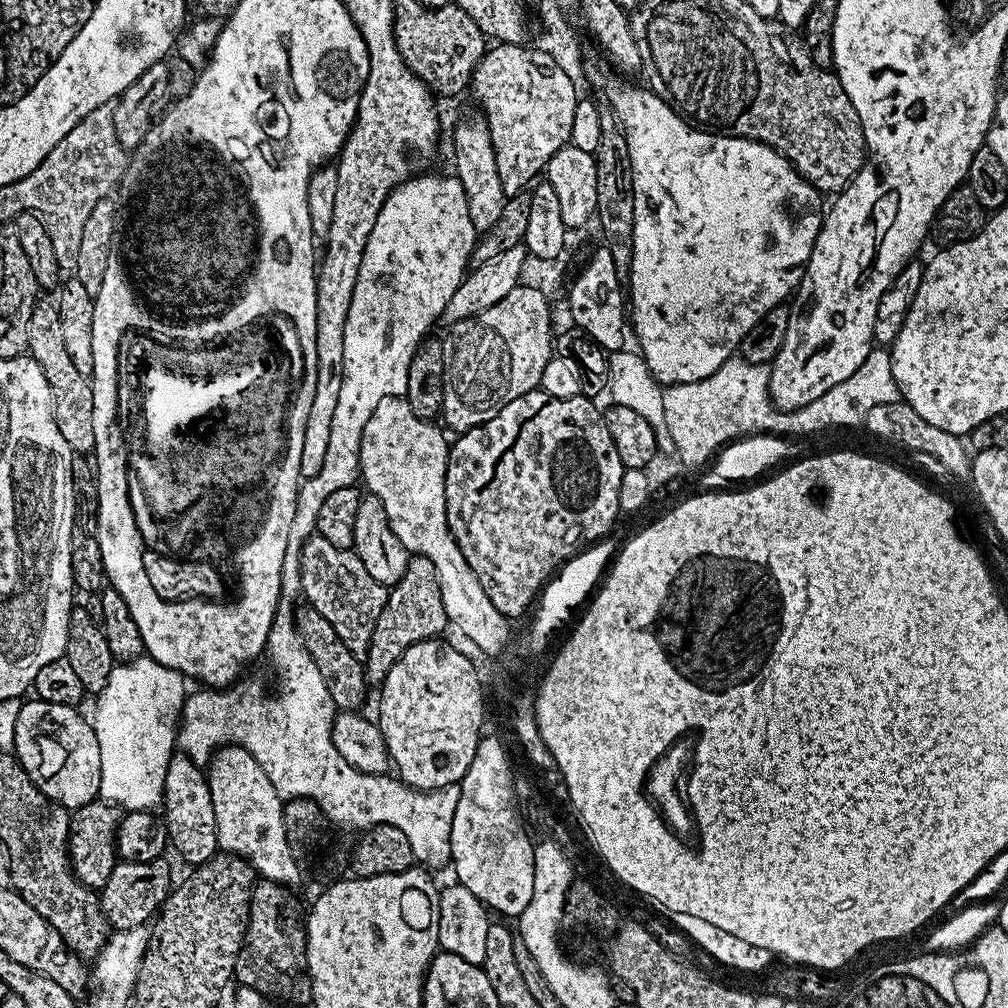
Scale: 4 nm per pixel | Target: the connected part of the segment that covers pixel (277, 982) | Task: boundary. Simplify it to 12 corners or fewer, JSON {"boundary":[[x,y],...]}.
{"boundary":[[257,879],[234,980],[312,1003],[308,934],[285,885]]}

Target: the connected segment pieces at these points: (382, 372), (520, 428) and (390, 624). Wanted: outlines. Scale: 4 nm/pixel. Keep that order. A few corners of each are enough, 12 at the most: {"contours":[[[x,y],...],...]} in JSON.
{"contours":[[[455,175],[384,199],[362,254],[322,470],[296,494],[281,595],[362,430],[410,358],[478,233]],[[597,401],[451,441],[448,529],[507,618],[621,515]],[[409,555],[406,574],[378,614],[369,685],[423,640],[449,627],[430,558]]]}

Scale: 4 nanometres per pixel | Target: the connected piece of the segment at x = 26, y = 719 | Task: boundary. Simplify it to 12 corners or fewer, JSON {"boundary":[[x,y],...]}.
{"boundary":[[25,699],[12,748],[30,782],[75,810],[100,795],[95,727]]}

